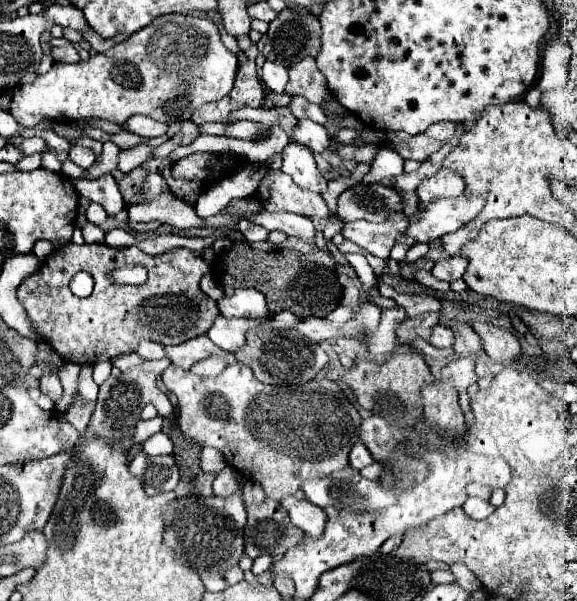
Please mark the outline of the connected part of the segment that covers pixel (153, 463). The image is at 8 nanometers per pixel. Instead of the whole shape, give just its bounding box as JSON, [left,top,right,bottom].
[129,452,179,496]

